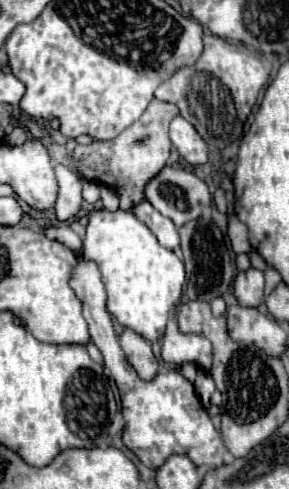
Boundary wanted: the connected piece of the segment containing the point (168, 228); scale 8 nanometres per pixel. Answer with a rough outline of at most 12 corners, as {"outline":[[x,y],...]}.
{"outline":[[149,201],[133,213],[169,251],[179,249],[177,227]]}

